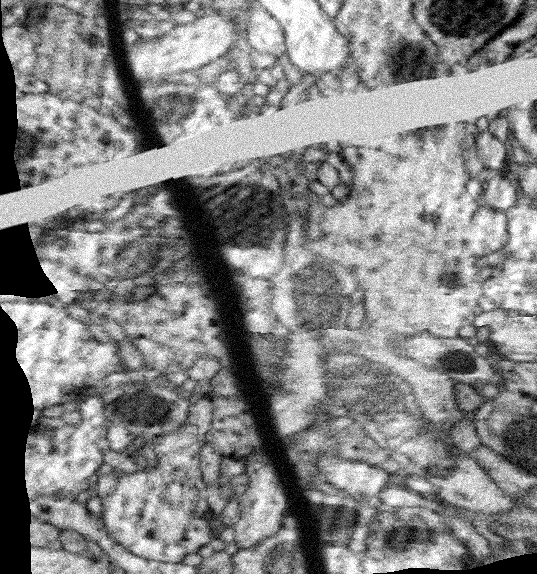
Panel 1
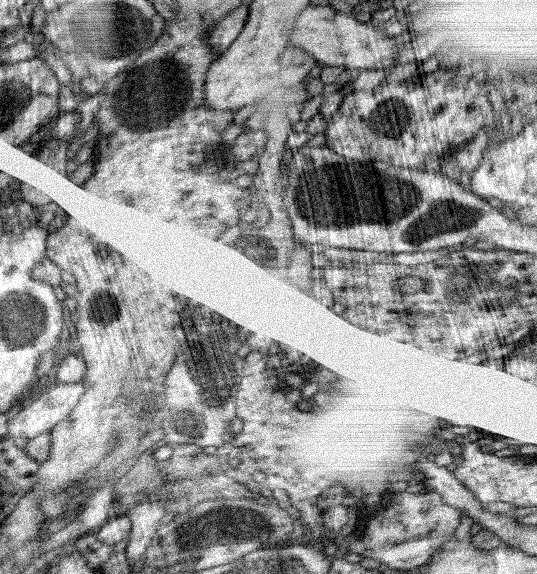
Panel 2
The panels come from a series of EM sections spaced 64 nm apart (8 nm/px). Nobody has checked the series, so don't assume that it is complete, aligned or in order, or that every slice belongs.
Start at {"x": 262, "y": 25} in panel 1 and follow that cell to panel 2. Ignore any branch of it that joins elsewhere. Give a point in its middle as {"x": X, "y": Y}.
{"x": 295, "y": 66}

